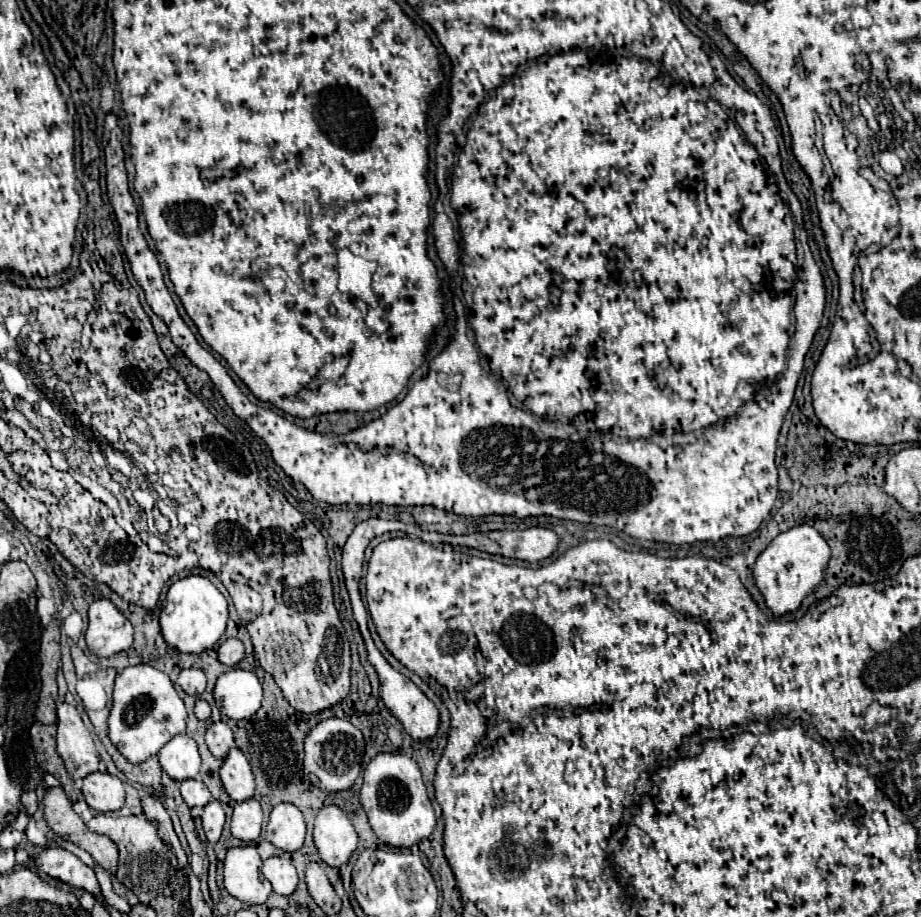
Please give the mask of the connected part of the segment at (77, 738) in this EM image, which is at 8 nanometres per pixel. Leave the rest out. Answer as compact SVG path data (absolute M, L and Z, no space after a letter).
M71 704L57 706L57 752L73 780L81 780L99 768L93 738Z

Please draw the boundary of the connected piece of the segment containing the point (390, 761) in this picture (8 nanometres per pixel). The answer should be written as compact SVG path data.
M377 754L363 772L363 786L359 792L361 806L377 838L395 848L409 848L429 838L435 830L435 812L427 798L419 766L403 754Z

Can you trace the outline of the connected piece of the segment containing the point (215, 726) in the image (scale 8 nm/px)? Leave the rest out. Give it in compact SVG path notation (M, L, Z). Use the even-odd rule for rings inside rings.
M223 720L213 722L209 726L207 734L205 734L205 744L209 746L209 750L211 750L211 754L215 758L225 758L227 752L235 746L235 742L233 742L233 730Z

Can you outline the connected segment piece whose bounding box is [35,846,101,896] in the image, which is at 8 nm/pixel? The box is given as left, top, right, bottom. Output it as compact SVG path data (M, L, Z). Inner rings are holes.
M57 846L45 848L43 852L39 852L35 856L35 866L43 874L47 874L55 880L61 880L71 887L83 888L91 894L101 896L95 872L87 864L83 864L73 852L69 852L65 848L57 848Z

